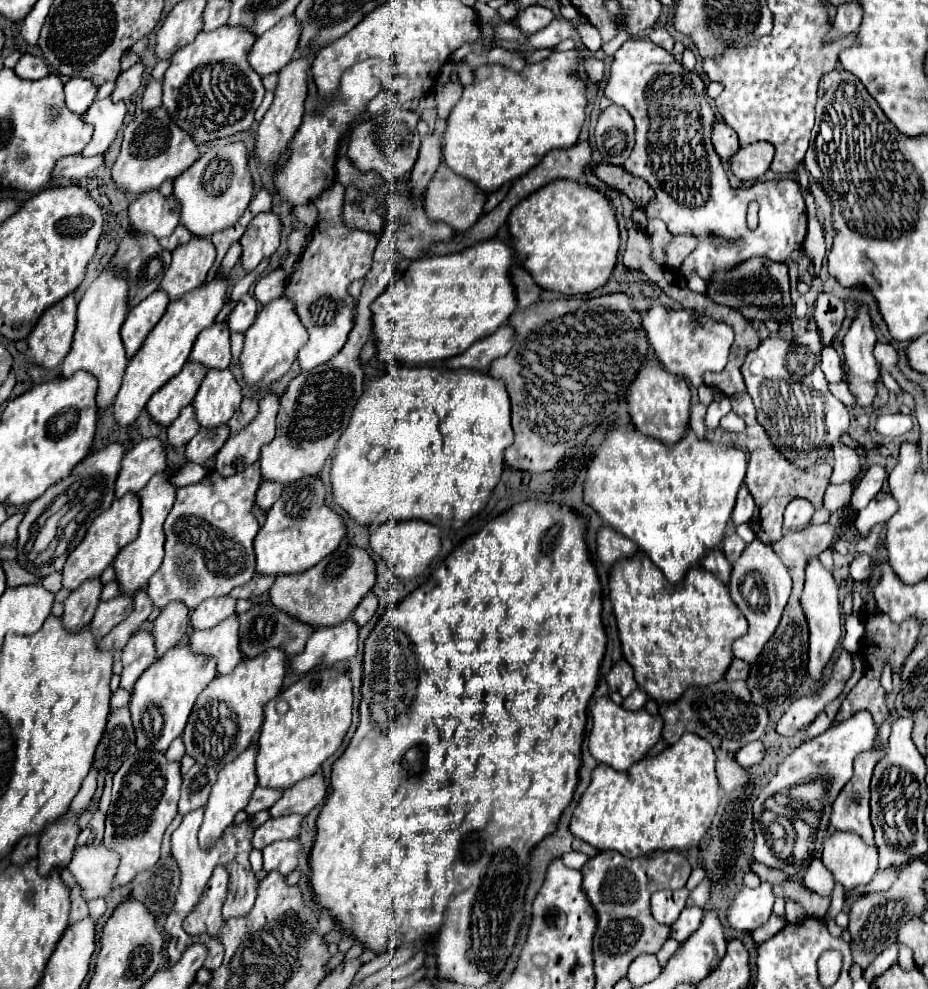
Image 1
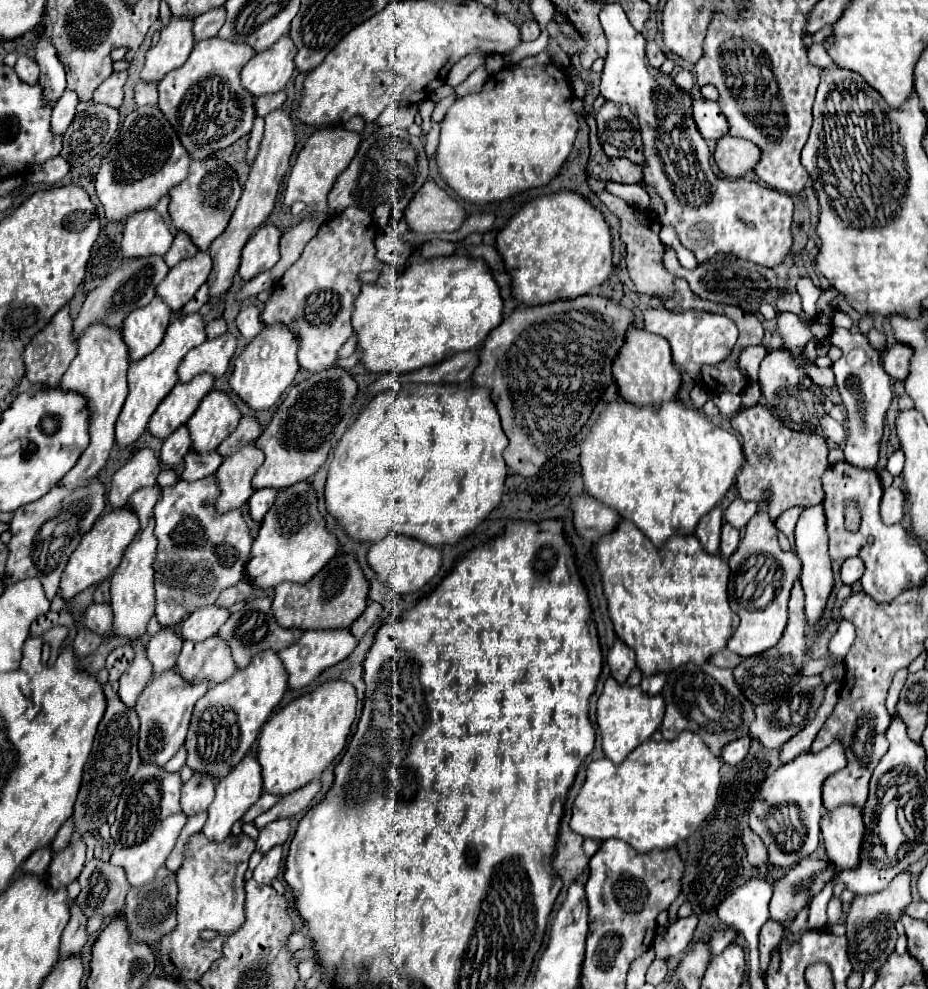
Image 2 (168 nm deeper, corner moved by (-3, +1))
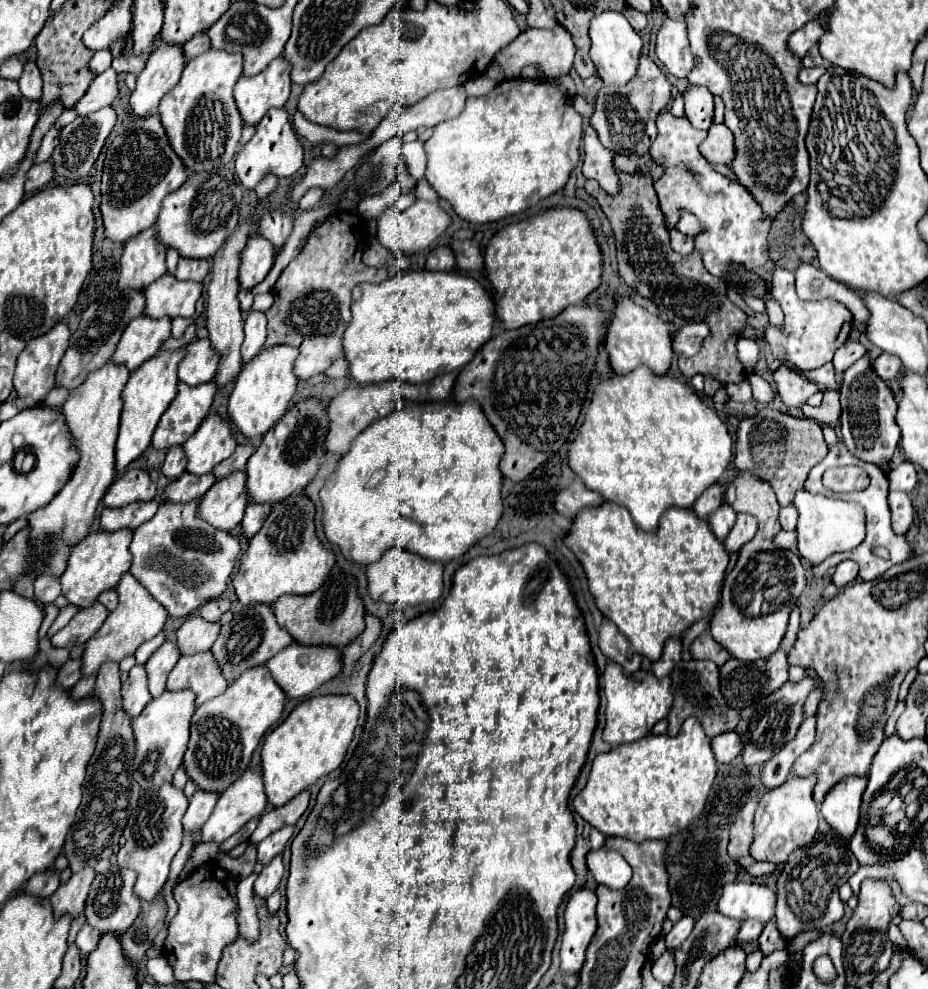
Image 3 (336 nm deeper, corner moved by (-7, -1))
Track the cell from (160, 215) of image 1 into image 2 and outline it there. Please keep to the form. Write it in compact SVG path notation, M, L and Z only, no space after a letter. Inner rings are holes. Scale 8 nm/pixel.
M143 209L125 221L121 251L123 257L165 255L171 241L173 229L169 223L155 209Z

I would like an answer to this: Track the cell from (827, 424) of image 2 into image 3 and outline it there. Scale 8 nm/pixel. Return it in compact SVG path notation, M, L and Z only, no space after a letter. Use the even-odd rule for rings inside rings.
M827 387L823 391L823 403L819 407L809 407L809 405L803 405L801 407L803 415L805 417L811 417L819 423L835 423L839 419L839 389L831 389Z

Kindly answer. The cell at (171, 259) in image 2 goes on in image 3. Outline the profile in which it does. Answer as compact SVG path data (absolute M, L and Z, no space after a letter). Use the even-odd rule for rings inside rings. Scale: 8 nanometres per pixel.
M179 259L179 267L175 277L181 281L197 281L201 283L209 273L209 261L205 259Z

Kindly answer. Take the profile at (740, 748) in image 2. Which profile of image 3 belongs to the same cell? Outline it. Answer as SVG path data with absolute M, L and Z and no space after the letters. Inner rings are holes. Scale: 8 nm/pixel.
M735 731L715 735L715 739L711 739L711 747L719 763L731 763L743 751L743 743Z

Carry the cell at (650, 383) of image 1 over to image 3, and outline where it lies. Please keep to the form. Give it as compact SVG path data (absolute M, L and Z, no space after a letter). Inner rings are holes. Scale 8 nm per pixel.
M623 297L615 305L615 313L607 327L605 349L609 353L611 369L619 375L633 371L633 367L649 365L655 373L667 373L673 357L671 349L671 329L657 315L651 315L645 307L637 305L633 299Z

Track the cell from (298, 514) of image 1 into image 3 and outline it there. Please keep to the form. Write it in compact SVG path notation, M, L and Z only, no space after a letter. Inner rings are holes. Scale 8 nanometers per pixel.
M291 495L273 507L261 531L249 541L249 549L241 555L239 573L233 577L241 605L273 605L281 595L309 595L323 585L335 565L335 555L317 539L313 515L315 505L305 495Z

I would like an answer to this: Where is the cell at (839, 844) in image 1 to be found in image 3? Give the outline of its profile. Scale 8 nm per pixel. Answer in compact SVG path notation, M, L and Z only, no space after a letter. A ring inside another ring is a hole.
M851 775L835 783L835 787L831 787L831 791L825 795L825 801L821 803L823 817L845 839L851 839L857 829L865 787L867 775Z

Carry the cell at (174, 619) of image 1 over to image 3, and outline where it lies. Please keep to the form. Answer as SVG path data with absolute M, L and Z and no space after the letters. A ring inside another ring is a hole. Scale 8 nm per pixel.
M165 641L145 663L145 671L147 671L147 681L149 681L149 693L153 697L159 697L165 691L165 681L167 675L171 671L171 667L175 667L175 663L179 661L179 649L175 643Z

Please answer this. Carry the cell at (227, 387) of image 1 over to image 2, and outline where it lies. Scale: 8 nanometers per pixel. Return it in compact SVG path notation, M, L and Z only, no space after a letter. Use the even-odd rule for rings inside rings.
M219 389L207 393L207 399L199 403L199 409L187 421L191 433L191 447L197 453L213 451L221 441L237 427L241 413L231 397Z

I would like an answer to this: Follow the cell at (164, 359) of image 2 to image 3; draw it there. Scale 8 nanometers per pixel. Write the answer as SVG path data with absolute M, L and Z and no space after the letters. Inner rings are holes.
M181 349L163 351L155 359L151 357L149 361L145 361L139 369L135 369L131 373L131 377L121 393L123 409L121 409L121 427L119 427L119 435L117 435L117 447L115 447L117 449L115 467L119 471L123 471L131 461L135 461L139 455L143 455L143 451L149 447L151 435L153 435L161 415L165 413L169 403L177 395L177 381L179 381L177 365L181 359L183 359Z

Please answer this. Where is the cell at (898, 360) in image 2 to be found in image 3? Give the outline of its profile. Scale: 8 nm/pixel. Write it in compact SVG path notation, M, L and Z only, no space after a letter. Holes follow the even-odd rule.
M881 353L881 355L873 361L871 369L873 369L883 381L889 381L889 379L895 379L895 377L899 375L901 363L899 363L899 359L895 359L895 355Z

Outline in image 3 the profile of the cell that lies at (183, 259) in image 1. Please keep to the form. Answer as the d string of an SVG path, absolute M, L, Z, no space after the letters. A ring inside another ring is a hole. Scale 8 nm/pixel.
M165 273L159 281L151 283L145 291L145 317L191 317L195 303L201 297L201 283L179 281Z

